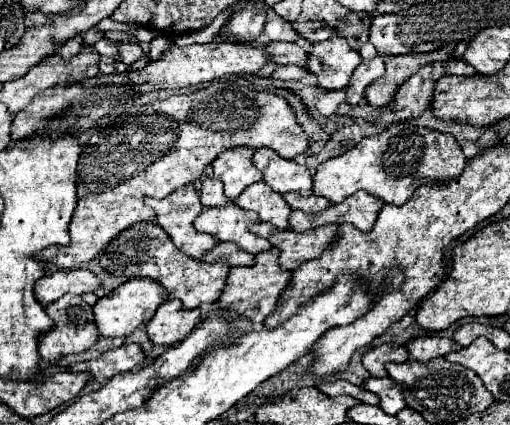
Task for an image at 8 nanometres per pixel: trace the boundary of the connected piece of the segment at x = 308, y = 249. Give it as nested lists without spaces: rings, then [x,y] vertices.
[[[257,222],[251,226],[253,234],[271,240],[271,244],[281,250],[279,264],[283,270],[297,270],[303,262],[311,258],[319,258],[337,238],[337,230],[339,230],[339,224],[335,222],[321,228],[307,230],[307,232],[277,230],[265,222]]]

